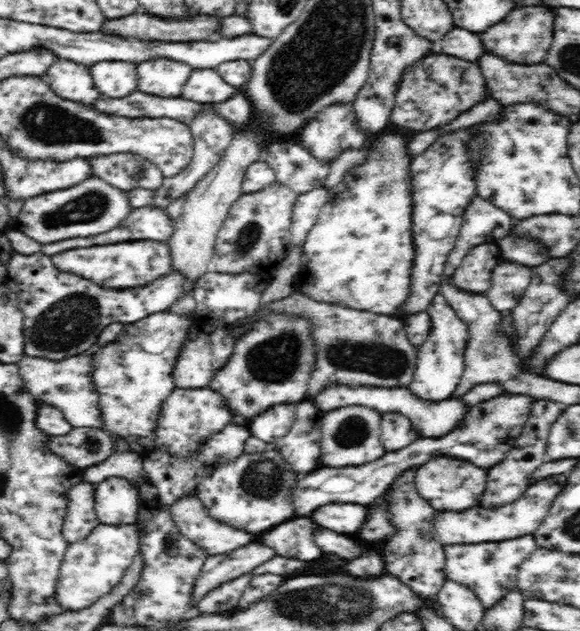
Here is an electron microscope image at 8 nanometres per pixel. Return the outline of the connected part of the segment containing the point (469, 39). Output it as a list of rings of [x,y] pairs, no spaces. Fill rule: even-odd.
[[[454,27],[437,43],[437,51],[458,59],[477,62],[483,51],[480,34]]]

